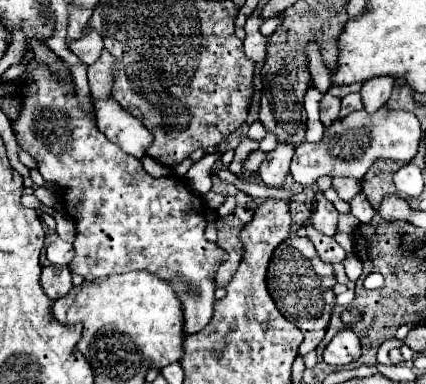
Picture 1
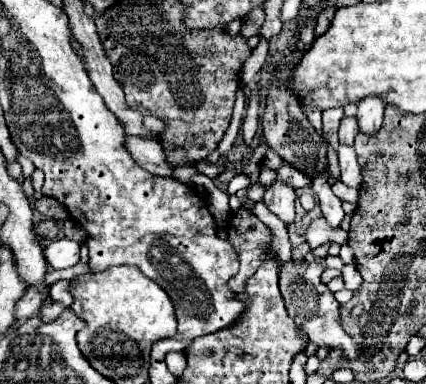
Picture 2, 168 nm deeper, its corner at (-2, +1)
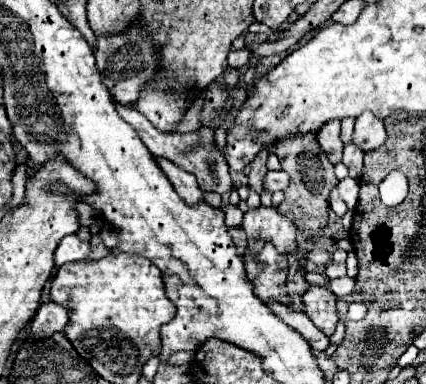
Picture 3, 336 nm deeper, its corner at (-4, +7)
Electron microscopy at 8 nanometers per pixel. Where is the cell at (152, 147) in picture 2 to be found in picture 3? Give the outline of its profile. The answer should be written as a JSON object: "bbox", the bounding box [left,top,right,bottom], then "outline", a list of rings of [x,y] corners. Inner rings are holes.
{"bbox":[157,158,203,204],"outline":[[[157,158],[157,164],[165,172],[165,176],[169,178],[169,182],[173,184],[175,192],[187,204],[199,204],[199,202],[203,202],[203,192],[201,192],[201,188],[197,188],[197,180],[193,180],[193,174],[181,170],[171,160],[165,160],[165,158]]]}

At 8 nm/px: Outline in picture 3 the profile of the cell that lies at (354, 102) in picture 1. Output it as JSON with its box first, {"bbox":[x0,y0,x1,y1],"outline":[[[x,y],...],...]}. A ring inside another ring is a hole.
{"bbox":[343,144,363,180],"outline":[[[347,144],[343,150],[343,164],[349,168],[349,176],[359,180],[363,170],[363,152],[359,148],[353,148],[353,144]]]}

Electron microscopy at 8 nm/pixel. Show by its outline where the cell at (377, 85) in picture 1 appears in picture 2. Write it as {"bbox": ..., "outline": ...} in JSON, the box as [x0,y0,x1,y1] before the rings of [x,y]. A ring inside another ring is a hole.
{"bbox":[357,94,385,134],"outline":[[[371,94],[369,98],[363,98],[359,102],[359,110],[357,110],[359,130],[367,132],[367,134],[375,134],[375,130],[381,128],[383,110],[385,110],[385,100],[381,96]]]}

